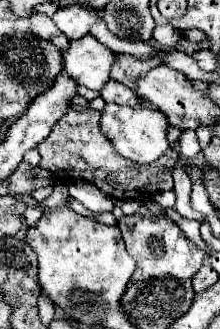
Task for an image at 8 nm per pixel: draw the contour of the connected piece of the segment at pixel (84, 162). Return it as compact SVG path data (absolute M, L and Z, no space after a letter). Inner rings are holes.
M83 109L69 111L51 131L51 135L37 145L41 155L39 167L51 171L57 179L63 181L89 181L105 195L125 201L125 199L143 199L157 191L173 189L173 177L157 171L157 165L137 165L121 157L113 145L99 131L101 111ZM99 145L99 149L97 149Z

